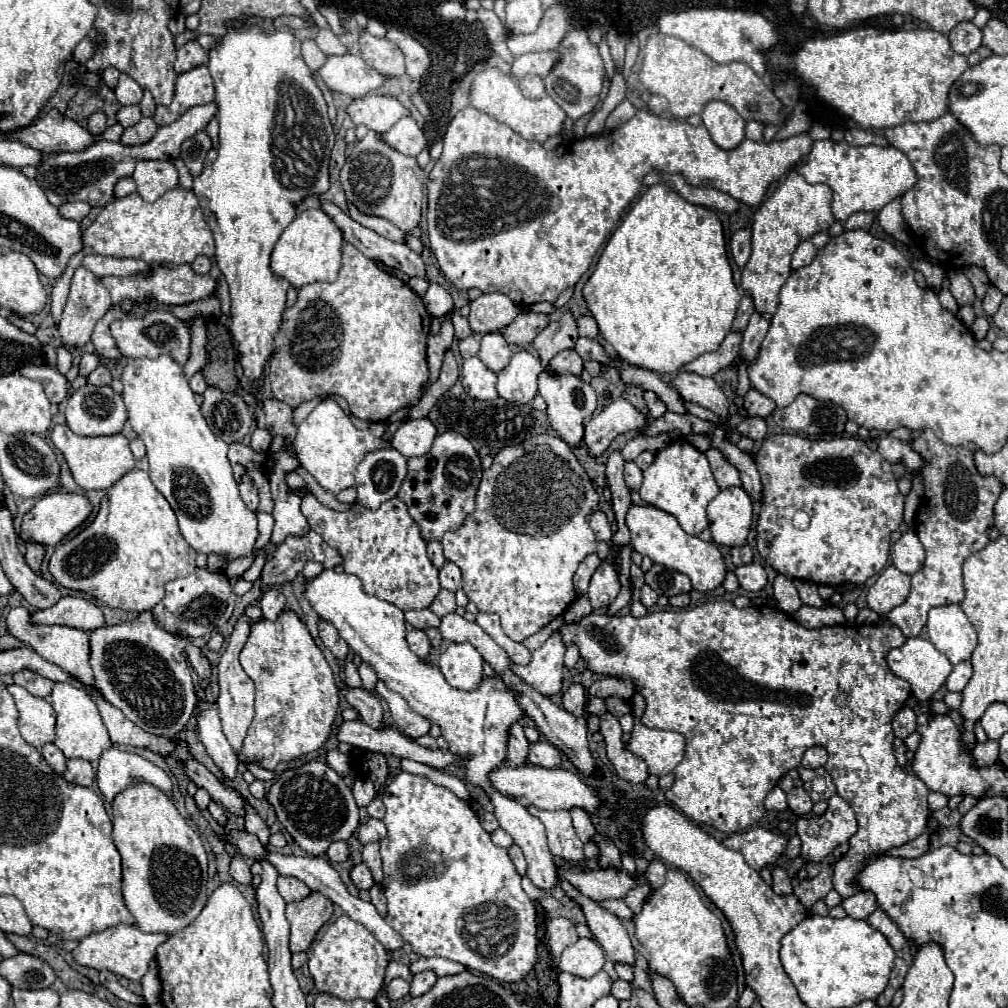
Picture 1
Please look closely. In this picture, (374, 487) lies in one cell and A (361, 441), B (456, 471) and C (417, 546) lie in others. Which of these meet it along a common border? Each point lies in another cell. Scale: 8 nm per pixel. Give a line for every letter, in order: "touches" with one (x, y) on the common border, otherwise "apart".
A: touches (362, 460)
B: touches (404, 478)
C: touches (378, 507)

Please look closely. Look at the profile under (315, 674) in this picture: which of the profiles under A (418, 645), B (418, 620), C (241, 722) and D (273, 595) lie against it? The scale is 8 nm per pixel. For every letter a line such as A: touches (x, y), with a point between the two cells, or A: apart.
A: apart
B: apart
C: touches (252, 682)
D: touches (276, 617)

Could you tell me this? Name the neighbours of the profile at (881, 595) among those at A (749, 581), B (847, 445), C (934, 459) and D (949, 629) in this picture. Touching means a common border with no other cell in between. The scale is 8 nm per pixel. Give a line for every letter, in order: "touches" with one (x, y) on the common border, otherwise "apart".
A: apart
B: touches (881, 571)
C: touches (905, 598)
D: apart

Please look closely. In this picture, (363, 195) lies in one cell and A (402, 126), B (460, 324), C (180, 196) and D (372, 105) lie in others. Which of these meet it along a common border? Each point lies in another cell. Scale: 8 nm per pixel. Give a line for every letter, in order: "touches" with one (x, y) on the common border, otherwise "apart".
A: touches (395, 148)
B: apart
C: apart
D: touches (374, 130)

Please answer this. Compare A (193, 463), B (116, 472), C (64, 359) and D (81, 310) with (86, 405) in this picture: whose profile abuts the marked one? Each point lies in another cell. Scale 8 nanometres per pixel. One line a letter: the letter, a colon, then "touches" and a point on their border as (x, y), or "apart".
A: touches (124, 402)
B: touches (88, 435)
C: apart
D: apart

